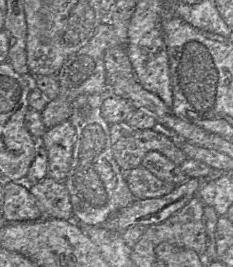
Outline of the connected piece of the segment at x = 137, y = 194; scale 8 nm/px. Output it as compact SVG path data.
M141 165L126 172L125 179L136 200L161 197L176 187L176 184L160 180Z

